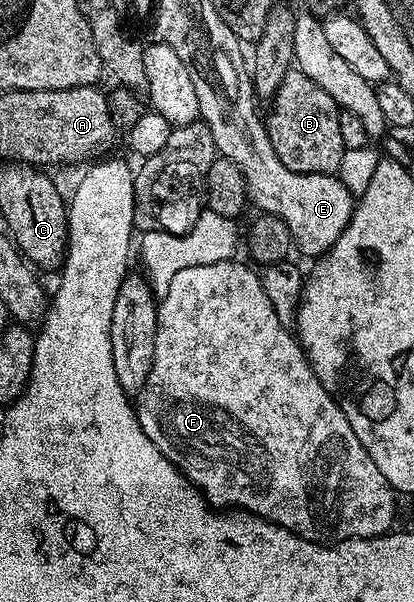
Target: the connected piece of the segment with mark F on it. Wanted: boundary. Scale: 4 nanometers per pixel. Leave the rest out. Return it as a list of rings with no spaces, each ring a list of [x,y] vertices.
[[[235,259],[219,260],[213,264],[190,266],[186,270],[178,270],[174,278],[163,289],[164,300],[159,301],[156,310],[156,322],[160,326],[160,337],[154,342],[154,362],[150,366],[150,374],[146,378],[146,386],[138,394],[136,417],[140,419],[142,430],[158,446],[165,458],[183,474],[191,484],[196,485],[204,493],[204,499],[217,510],[243,510],[260,516],[285,528],[304,540],[314,540],[318,544],[335,544],[337,540],[368,540],[371,536],[383,536],[393,527],[392,519],[396,516],[397,493],[382,478],[382,470],[374,466],[374,458],[366,454],[366,446],[358,442],[358,434],[346,422],[346,414],[342,414],[337,397],[331,396],[318,382],[314,370],[304,356],[300,341],[284,325],[278,322],[278,314],[274,314],[274,306],[270,306],[270,298],[266,298],[266,290],[262,290],[262,282],[255,271],[251,272],[244,264],[236,264]]]

